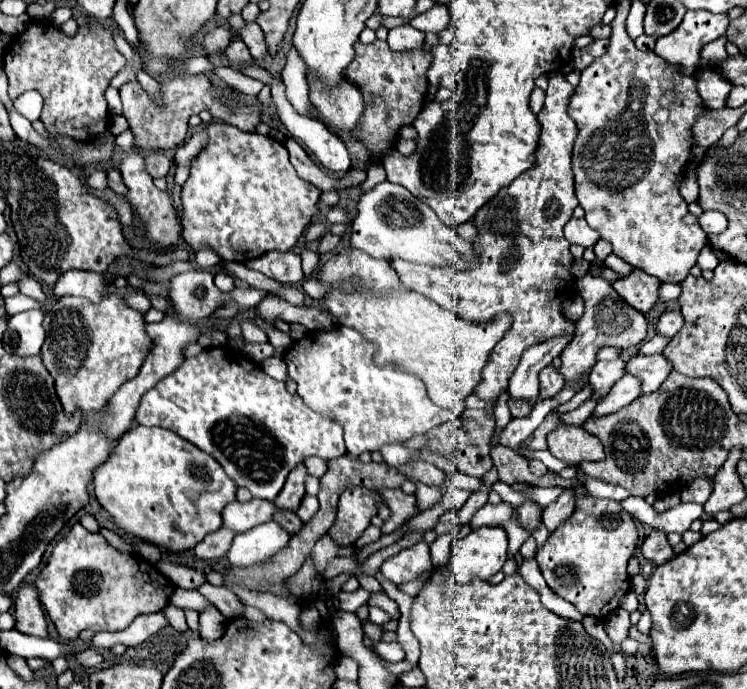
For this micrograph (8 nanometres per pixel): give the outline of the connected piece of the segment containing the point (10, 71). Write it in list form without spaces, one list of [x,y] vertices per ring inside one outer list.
[[[89,18],[87,26],[81,26],[75,36],[67,36],[51,22],[35,22],[3,54],[9,96],[17,98],[27,90],[37,90],[45,100],[41,120],[47,130],[81,142],[89,142],[107,130],[109,112],[105,90],[123,64],[125,58],[115,48],[111,28],[95,18]]]

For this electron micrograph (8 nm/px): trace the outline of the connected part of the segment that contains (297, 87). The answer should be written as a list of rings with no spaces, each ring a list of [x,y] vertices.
[[[291,48],[291,52],[287,54],[287,66],[281,72],[283,84],[285,84],[285,94],[287,100],[291,102],[291,106],[295,108],[297,114],[301,116],[311,116],[313,104],[309,100],[309,86],[305,80],[305,64],[301,58],[297,58],[297,50]]]

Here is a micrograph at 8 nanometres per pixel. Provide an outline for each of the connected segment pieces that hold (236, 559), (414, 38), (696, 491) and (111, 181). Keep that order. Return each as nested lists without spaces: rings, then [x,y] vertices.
[[[275,520],[259,524],[243,534],[233,538],[233,544],[227,552],[231,566],[251,566],[275,556],[283,546],[287,546],[289,534],[279,528]]]
[[[411,24],[395,26],[395,28],[389,30],[389,36],[387,36],[387,44],[397,52],[421,48],[423,42],[425,42],[425,34],[415,30]]]
[[[697,478],[693,482],[689,482],[683,490],[681,490],[681,500],[683,502],[697,502],[697,504],[705,504],[709,500],[713,492],[713,480],[711,478]]]
[[[111,169],[107,172],[107,183],[108,187],[113,189],[113,191],[117,192],[117,194],[126,194],[127,188],[125,184],[123,184],[121,174],[118,170]]]

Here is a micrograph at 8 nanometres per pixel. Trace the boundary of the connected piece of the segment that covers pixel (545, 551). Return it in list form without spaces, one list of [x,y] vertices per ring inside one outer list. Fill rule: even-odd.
[[[587,496],[577,500],[571,518],[549,536],[535,560],[557,596],[571,602],[581,614],[605,618],[619,608],[619,600],[629,592],[627,562],[637,542],[639,534],[631,514],[623,512],[615,500]]]

